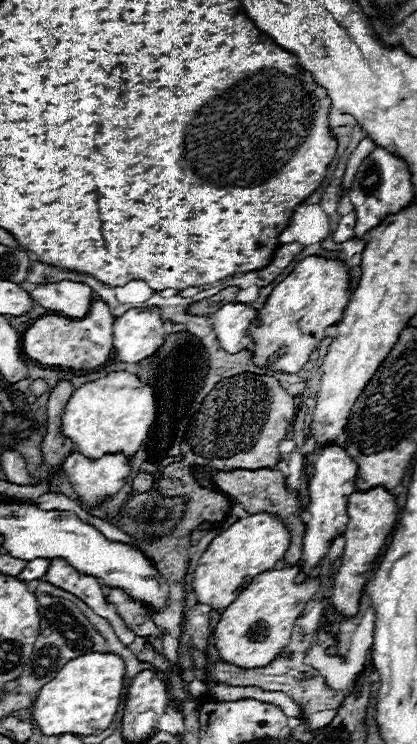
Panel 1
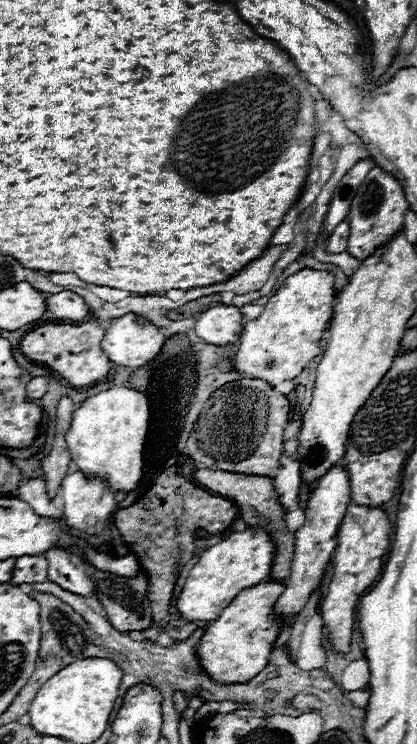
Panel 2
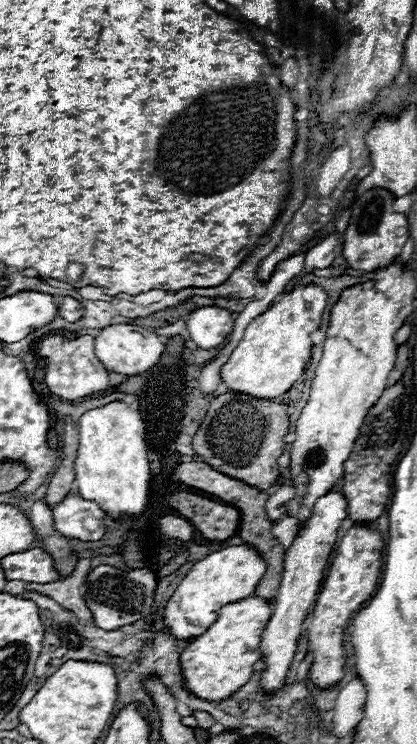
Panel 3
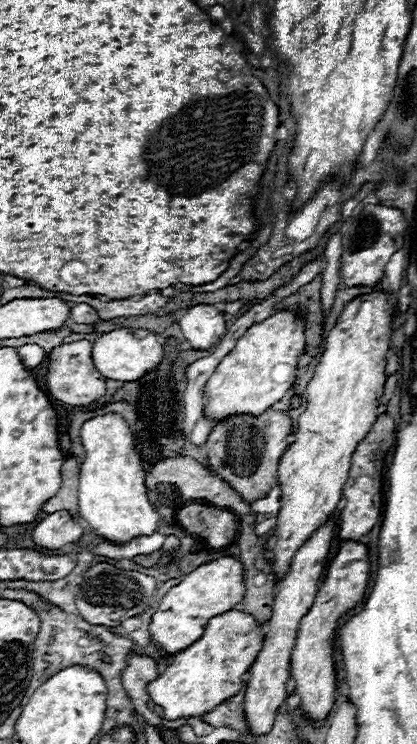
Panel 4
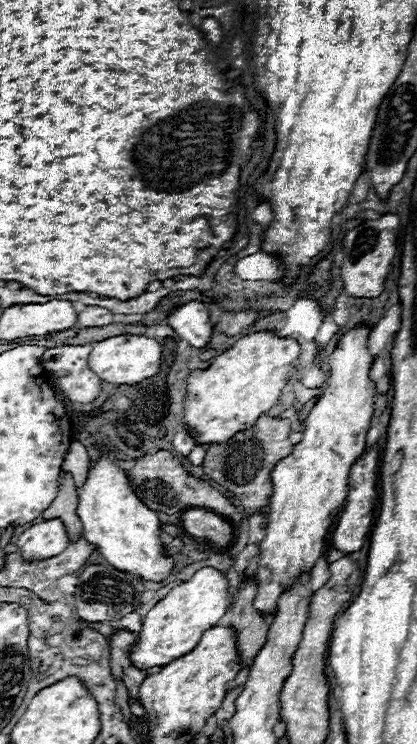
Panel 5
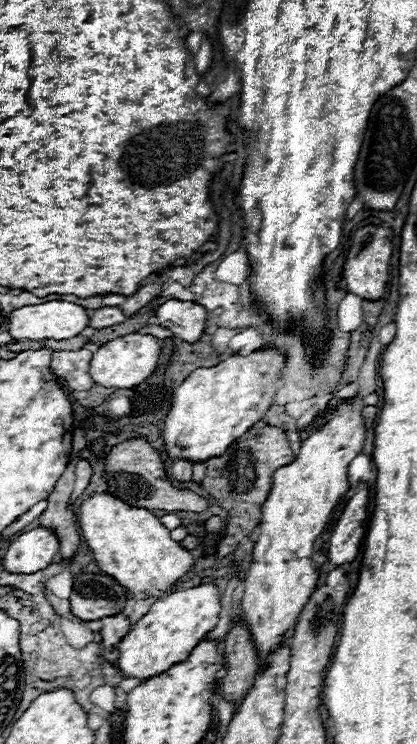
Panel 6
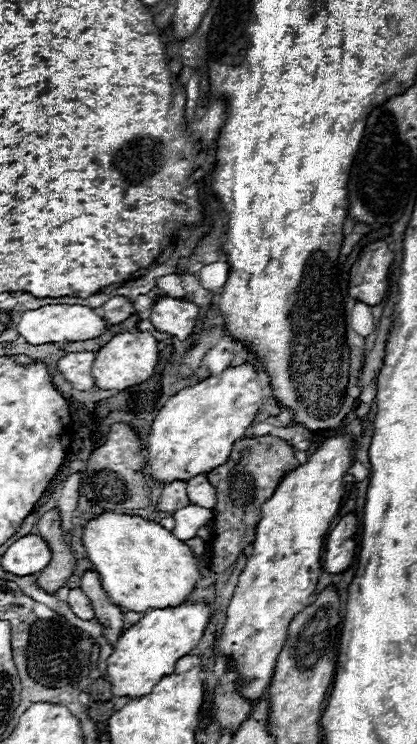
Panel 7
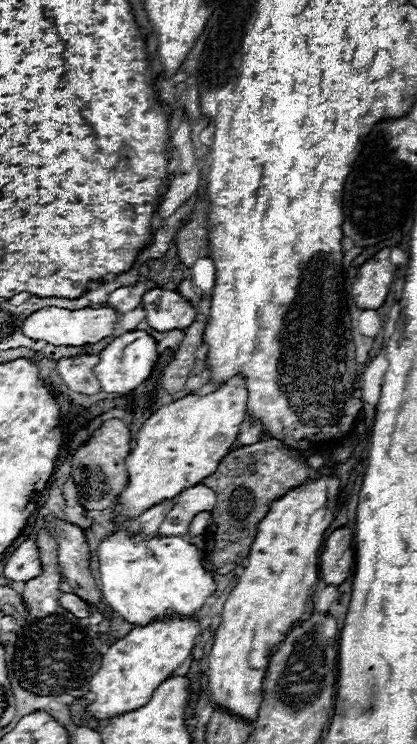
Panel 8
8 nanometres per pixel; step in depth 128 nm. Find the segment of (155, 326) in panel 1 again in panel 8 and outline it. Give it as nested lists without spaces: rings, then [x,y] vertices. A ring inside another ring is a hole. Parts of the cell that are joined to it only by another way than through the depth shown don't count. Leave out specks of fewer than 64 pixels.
[[[142,330],[126,332],[118,338],[114,338],[102,352],[100,352],[100,362],[94,368],[94,374],[106,392],[116,392],[116,394],[128,394],[130,390],[138,388],[152,372],[154,364],[158,360],[158,350],[156,350],[156,340]]]

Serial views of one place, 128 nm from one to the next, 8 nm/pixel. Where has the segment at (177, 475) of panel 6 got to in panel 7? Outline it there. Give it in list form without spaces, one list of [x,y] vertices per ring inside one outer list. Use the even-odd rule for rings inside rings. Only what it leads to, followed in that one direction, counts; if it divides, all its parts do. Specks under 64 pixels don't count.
[[[172,482],[168,484],[158,502],[156,502],[156,510],[158,512],[168,512],[168,514],[174,514],[176,510],[184,508],[188,504],[188,496],[186,496],[186,482]]]

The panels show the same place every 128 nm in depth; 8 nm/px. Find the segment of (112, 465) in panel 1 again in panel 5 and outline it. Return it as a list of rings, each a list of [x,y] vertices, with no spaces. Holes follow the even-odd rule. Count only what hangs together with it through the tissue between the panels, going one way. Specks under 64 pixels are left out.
[[[54,518],[48,522],[40,522],[30,526],[26,532],[20,534],[16,540],[18,552],[22,560],[34,562],[34,560],[48,560],[68,546],[68,534],[64,524]]]

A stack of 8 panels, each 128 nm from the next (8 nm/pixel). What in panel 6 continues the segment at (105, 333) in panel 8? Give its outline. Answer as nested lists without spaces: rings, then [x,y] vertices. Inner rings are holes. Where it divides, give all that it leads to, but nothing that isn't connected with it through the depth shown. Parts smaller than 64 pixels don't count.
[[[72,302],[24,306],[10,314],[10,334],[16,340],[68,340],[90,326],[90,312]]]

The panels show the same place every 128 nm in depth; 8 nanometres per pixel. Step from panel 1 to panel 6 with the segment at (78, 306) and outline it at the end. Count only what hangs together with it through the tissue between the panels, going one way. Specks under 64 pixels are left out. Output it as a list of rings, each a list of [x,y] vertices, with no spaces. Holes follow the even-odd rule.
[[[104,306],[104,308],[98,308],[92,312],[92,320],[90,320],[90,326],[100,330],[100,328],[110,328],[110,326],[116,326],[116,324],[122,324],[128,316],[124,316],[122,308],[120,306]]]

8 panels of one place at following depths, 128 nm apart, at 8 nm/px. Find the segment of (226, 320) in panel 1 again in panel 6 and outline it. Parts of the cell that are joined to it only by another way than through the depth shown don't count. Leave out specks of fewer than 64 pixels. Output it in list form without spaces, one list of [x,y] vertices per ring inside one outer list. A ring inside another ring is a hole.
[[[168,300],[156,310],[158,324],[168,328],[184,342],[198,342],[204,334],[206,324],[206,308],[196,302],[182,302],[182,300]]]

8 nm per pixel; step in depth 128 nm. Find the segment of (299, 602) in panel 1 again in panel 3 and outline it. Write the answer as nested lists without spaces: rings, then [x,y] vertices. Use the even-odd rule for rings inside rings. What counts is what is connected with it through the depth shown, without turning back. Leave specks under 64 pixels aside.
[[[250,596],[246,600],[226,604],[216,622],[198,638],[194,638],[180,654],[180,672],[184,690],[208,702],[218,702],[240,690],[252,676],[254,664],[260,660],[260,634],[272,616],[272,606],[262,598]]]

